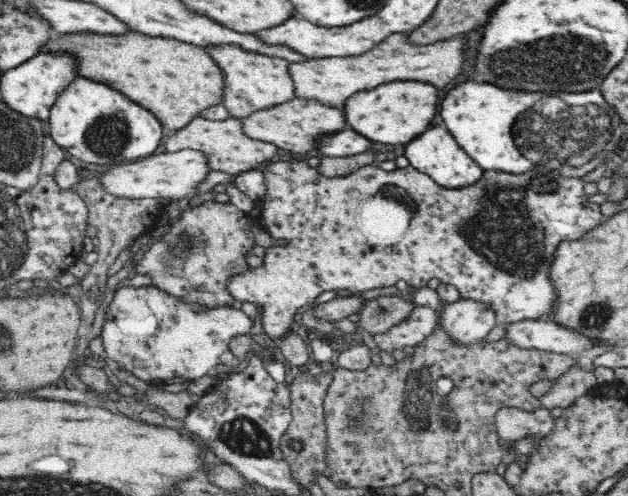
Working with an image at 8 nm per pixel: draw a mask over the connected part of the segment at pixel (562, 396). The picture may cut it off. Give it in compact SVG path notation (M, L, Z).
M573 366L541 396L540 402L547 412L553 408L567 408L577 398L594 391L597 385L593 372Z

